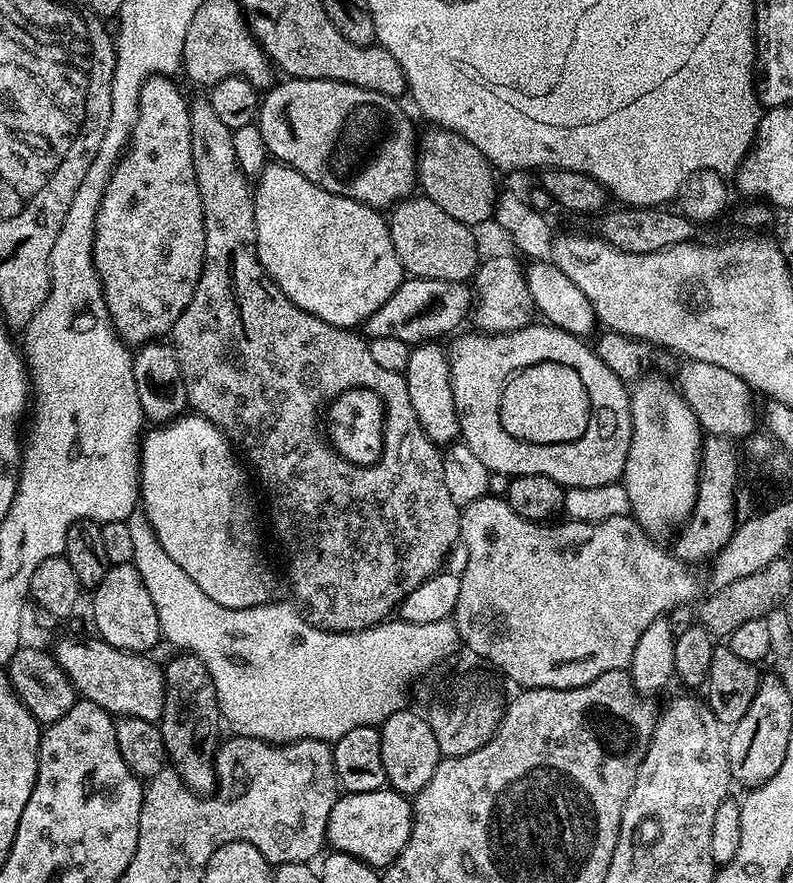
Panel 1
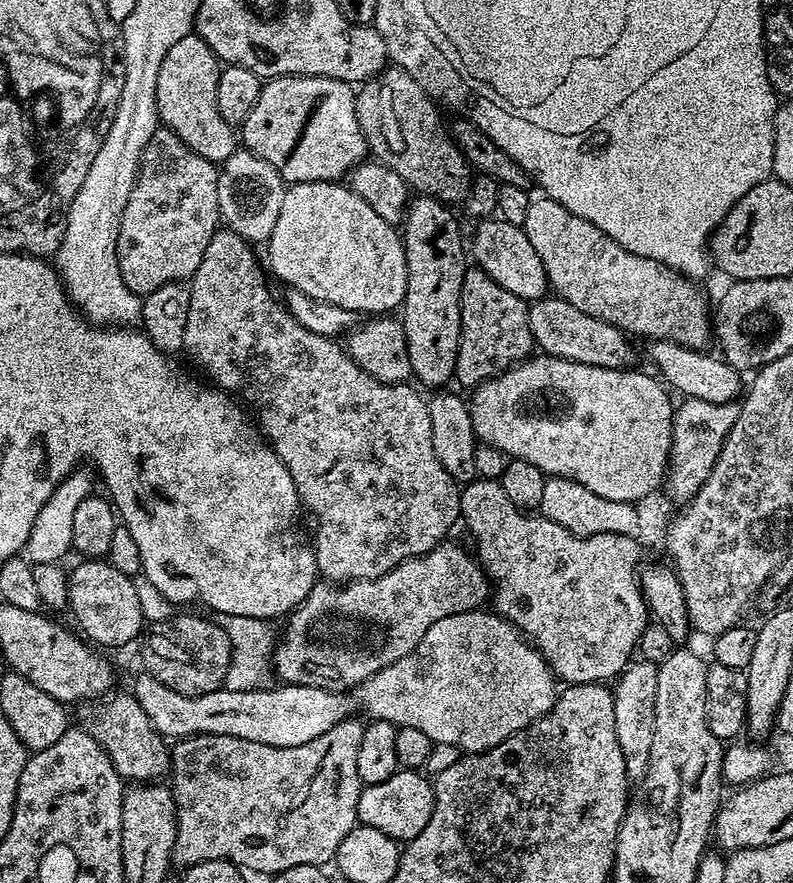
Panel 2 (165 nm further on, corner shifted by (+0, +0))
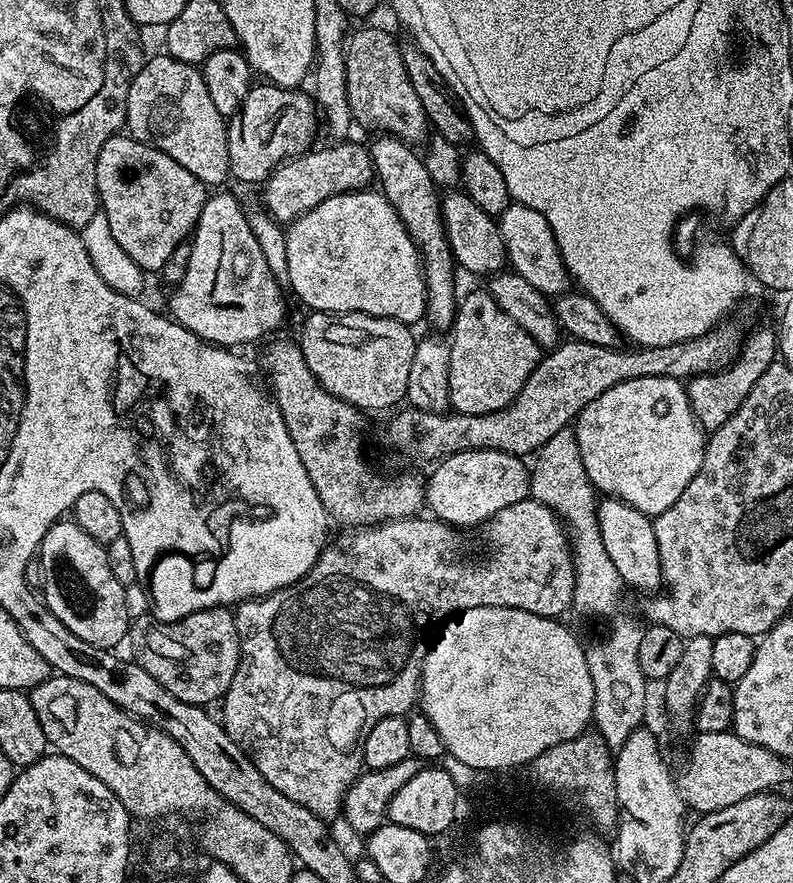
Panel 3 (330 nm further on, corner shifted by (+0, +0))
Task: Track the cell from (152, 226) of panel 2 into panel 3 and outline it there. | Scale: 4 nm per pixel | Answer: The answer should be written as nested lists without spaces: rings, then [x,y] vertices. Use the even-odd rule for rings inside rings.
[[[127,134],[111,136],[102,150],[98,150],[96,189],[100,195],[101,209],[106,214],[106,222],[110,222],[110,234],[118,238],[118,246],[122,246],[122,250],[126,250],[126,254],[130,254],[130,258],[134,258],[134,262],[148,274],[159,273],[176,247],[193,235],[202,214],[202,206],[210,195],[205,184],[194,178],[186,166],[178,166],[170,154],[153,143],[144,144]]]

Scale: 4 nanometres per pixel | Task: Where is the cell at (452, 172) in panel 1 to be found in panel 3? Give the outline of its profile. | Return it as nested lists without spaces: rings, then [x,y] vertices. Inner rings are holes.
[[[360,28],[347,37],[344,45],[345,86],[349,100],[351,119],[364,128],[373,128],[373,133],[397,136],[405,143],[416,146],[427,141],[430,125],[418,102],[418,93],[414,90],[410,77],[406,75],[406,66],[402,62],[400,44],[384,28]]]

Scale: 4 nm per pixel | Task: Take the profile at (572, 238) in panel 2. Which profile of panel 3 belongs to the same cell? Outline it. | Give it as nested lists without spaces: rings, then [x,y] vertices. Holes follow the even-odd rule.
[[[513,202],[498,217],[498,223],[504,243],[504,254],[511,271],[526,278],[530,286],[534,286],[549,298],[561,295],[569,287],[570,277],[564,268],[562,254],[554,242],[554,230],[550,230],[550,222],[546,222],[544,215],[530,206]]]

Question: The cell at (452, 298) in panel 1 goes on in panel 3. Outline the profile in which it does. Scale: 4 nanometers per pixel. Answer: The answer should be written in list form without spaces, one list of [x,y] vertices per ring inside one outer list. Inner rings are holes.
[[[224,190],[213,191],[202,206],[202,214],[190,240],[190,262],[180,283],[171,289],[172,297],[168,300],[167,311],[182,327],[198,338],[207,340],[209,344],[240,346],[236,344],[248,344],[251,340],[262,339],[267,332],[274,331],[283,322],[286,292],[275,281],[274,274],[266,264],[266,257],[251,232],[246,210],[230,193],[220,191]]]

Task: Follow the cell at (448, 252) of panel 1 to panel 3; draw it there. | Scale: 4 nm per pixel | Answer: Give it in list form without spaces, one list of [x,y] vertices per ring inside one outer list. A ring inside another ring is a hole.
[[[332,142],[328,144],[329,148],[317,147],[315,150],[303,152],[293,160],[285,160],[268,175],[262,184],[265,204],[263,207],[277,224],[287,226],[302,214],[314,210],[314,206],[318,206],[318,202],[326,198],[343,192],[358,192],[373,183],[371,151],[365,145],[363,148],[360,144],[348,143]]]

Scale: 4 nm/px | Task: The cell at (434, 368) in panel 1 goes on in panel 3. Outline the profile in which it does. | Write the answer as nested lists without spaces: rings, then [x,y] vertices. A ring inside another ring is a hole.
[[[387,134],[377,135],[375,139],[376,141],[370,144],[375,183],[390,202],[390,206],[394,206],[394,210],[402,218],[410,238],[416,243],[416,248],[420,252],[420,262],[424,266],[426,286],[424,315],[427,323],[432,323],[436,328],[451,329],[458,303],[458,291],[456,292],[458,265],[452,258],[450,242],[446,238],[440,213],[442,198],[438,193],[438,187],[431,180],[421,153],[413,145],[405,143],[397,136]]]

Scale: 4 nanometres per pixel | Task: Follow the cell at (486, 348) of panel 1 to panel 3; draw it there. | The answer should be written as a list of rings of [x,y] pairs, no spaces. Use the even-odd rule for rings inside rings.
[[[669,376],[634,378],[618,386],[610,386],[606,394],[594,398],[574,421],[578,449],[589,481],[597,493],[615,498],[655,518],[662,510],[670,510],[674,502],[690,486],[690,478],[702,466],[706,433],[690,410],[687,387]]]

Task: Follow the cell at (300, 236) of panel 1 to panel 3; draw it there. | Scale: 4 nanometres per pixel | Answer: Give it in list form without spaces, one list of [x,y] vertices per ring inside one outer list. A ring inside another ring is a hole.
[[[361,190],[334,194],[318,202],[314,210],[293,220],[287,225],[286,233],[290,292],[305,304],[305,309],[313,312],[365,312],[371,316],[394,318],[409,326],[416,326],[419,320],[425,319],[426,286],[420,252],[383,192]]]

